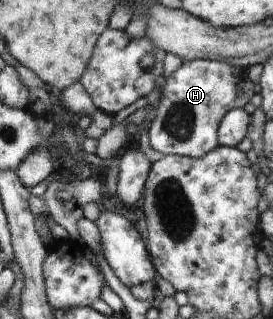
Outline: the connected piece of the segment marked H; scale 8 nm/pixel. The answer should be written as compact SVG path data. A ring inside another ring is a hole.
M191 60L179 67L173 77L161 80L157 117L149 126L149 143L155 151L190 158L200 158L220 145L218 127L225 114L243 108L254 95L248 68L238 68L226 61Z

